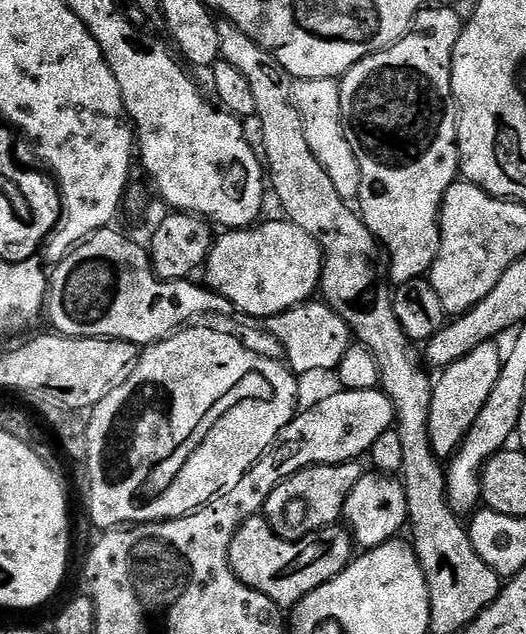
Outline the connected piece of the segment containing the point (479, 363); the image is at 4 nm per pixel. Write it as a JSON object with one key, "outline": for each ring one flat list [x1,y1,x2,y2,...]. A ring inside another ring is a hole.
{"outline":[[493,341,476,347,476,351,452,363,439,376,442,378,437,378,428,417,428,429,432,439,432,451,438,458,453,458,464,443,472,423,476,423,476,415,480,415,484,403,488,403,488,395,492,395,492,387,496,387,500,379,504,360,503,350,498,350,498,347]]}

